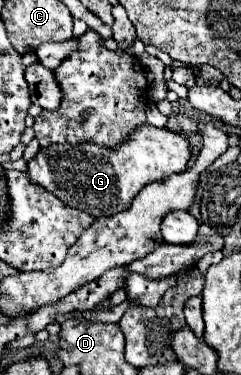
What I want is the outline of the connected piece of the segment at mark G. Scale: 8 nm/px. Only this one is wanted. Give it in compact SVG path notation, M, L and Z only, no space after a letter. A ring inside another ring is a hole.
M146 124L136 128L136 132L116 148L98 144L54 144L52 148L42 148L36 158L28 162L28 176L34 184L44 186L72 208L102 218L130 208L132 200L146 184L162 182L170 174L184 172L190 154L186 136Z

